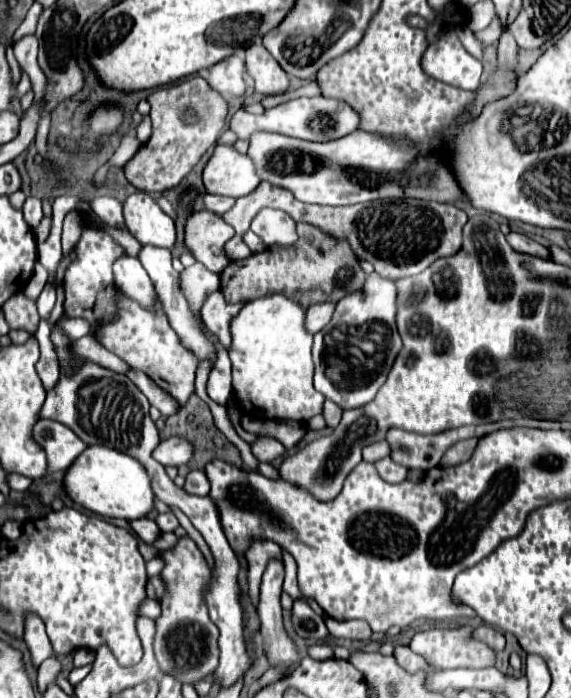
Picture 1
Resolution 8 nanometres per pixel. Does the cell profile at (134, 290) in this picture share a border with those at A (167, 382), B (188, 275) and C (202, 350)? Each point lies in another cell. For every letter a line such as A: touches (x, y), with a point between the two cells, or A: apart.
A: touches (135, 300)
B: apart
C: touches (149, 277)

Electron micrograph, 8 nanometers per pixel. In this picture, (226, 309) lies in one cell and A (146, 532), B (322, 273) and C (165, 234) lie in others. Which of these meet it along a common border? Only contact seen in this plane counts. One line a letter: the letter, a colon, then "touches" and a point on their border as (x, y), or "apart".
A: apart
B: touches (228, 301)
C: apart

